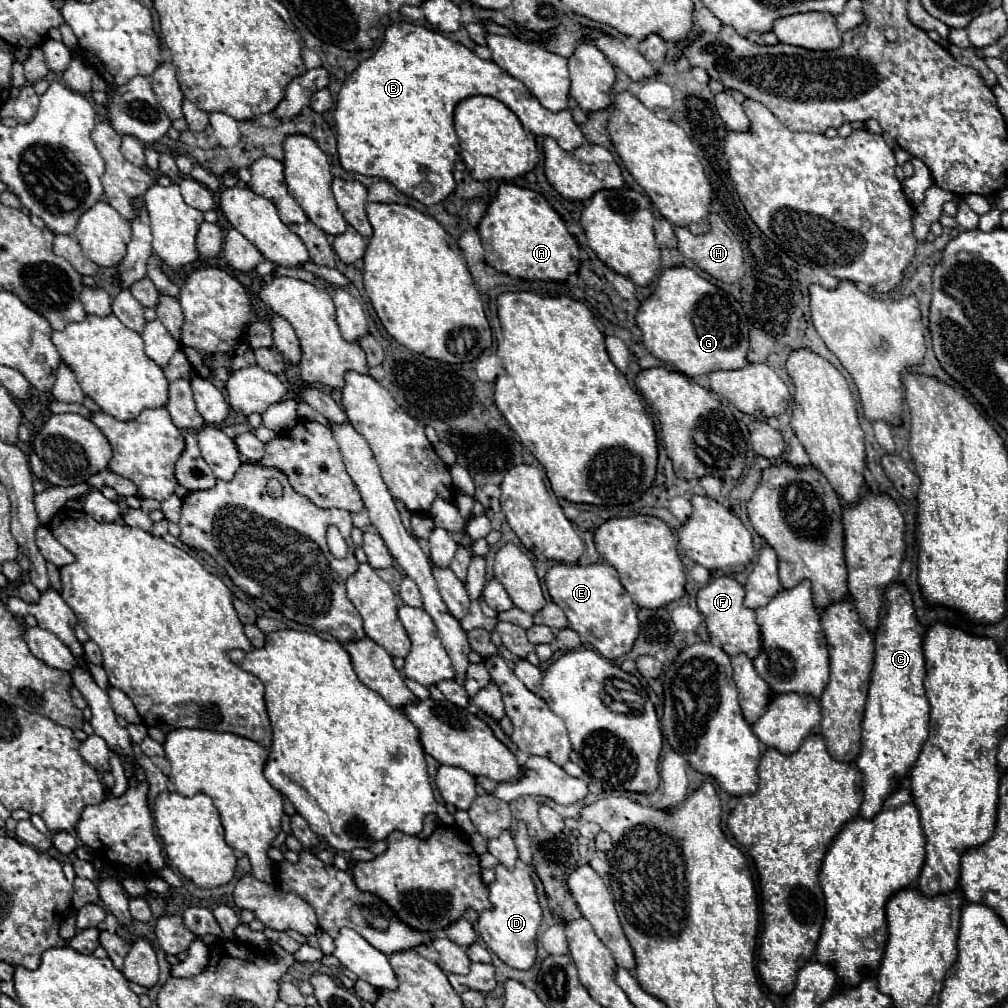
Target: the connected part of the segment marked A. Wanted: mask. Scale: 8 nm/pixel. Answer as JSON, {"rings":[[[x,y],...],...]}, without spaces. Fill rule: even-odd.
{"rings":[[[499,184],[497,196],[479,224],[485,262],[497,272],[525,280],[567,280],[579,268],[579,244],[547,200],[515,184]]]}

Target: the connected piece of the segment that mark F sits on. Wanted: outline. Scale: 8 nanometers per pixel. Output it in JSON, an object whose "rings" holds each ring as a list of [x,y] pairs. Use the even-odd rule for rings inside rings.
{"rings":[[[721,576],[697,592],[697,608],[705,616],[709,636],[715,636],[729,656],[743,652],[753,660],[761,650],[761,632],[755,620],[755,612],[743,606],[743,598],[743,586],[731,576]]]}

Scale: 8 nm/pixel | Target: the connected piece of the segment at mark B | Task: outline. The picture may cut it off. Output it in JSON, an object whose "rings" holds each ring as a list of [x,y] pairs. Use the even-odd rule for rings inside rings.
{"rings":[[[397,22],[387,28],[385,40],[379,50],[371,58],[363,60],[341,86],[333,114],[341,166],[347,172],[383,178],[395,184],[399,192],[419,200],[425,206],[433,206],[445,200],[455,190],[453,164],[459,154],[459,138],[453,128],[453,110],[461,100],[477,94],[487,94],[491,98],[501,100],[517,114],[525,130],[533,132],[535,136],[555,138],[557,144],[567,152],[579,148],[585,142],[583,132],[573,122],[569,110],[551,112],[543,108],[539,100],[529,94],[523,82],[511,78],[495,62],[481,60],[475,52],[471,52],[459,42],[445,38],[441,32],[415,26],[411,22]]]}

